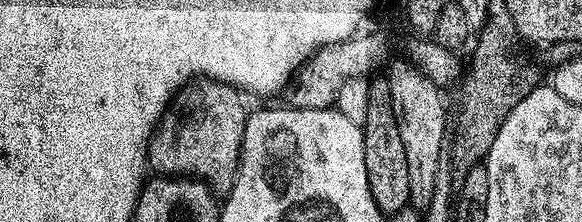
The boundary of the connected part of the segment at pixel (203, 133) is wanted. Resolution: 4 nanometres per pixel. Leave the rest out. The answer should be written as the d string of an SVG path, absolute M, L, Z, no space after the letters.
M207 76L192 84L184 94L184 103L181 106L173 105L160 118L148 140L146 162L161 175L195 176L208 183L214 194L227 196L236 179L244 122L248 119L249 111L244 110L241 91L237 87Z

